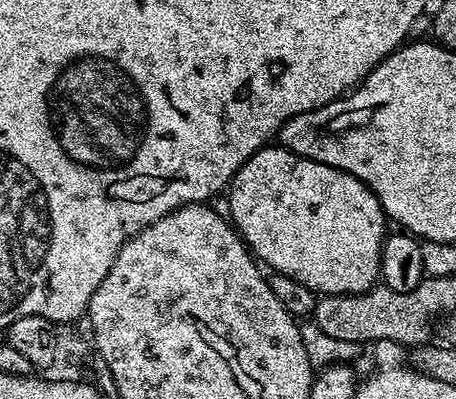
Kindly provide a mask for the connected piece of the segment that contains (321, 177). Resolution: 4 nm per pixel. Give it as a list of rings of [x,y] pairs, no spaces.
[[[269,144],[240,166],[227,187],[227,194],[227,213],[236,233],[253,255],[265,267],[269,266],[269,271],[290,276],[320,296],[361,294],[377,285],[380,253],[386,237],[386,215],[370,187],[352,174],[298,156],[279,144]]]

